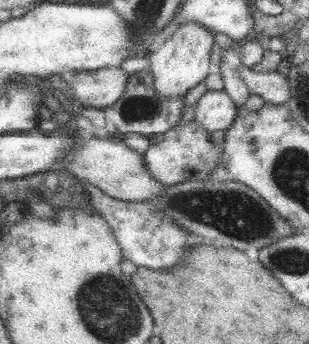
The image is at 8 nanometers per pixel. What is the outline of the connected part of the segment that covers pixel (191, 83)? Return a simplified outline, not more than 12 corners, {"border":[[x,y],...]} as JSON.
{"border":[[180,24],[148,53],[158,96],[208,75],[214,32]]}

